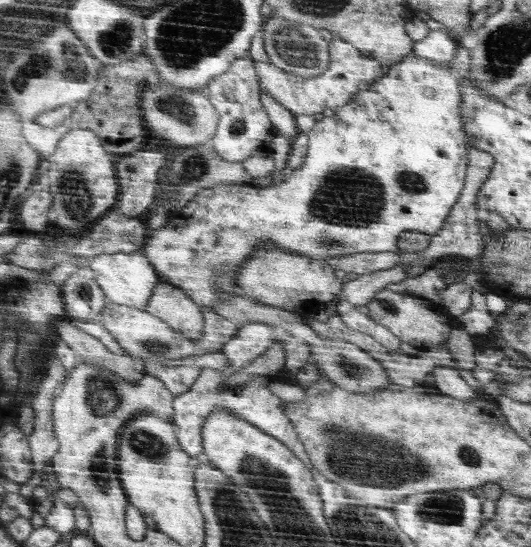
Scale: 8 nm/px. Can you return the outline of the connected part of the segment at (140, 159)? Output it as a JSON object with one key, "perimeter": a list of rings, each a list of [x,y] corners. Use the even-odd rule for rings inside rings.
{"perimeter":[[[148,144],[142,150],[118,157],[122,195],[116,209],[120,213],[136,218],[152,208],[157,194],[156,183],[170,156],[166,146]]]}

